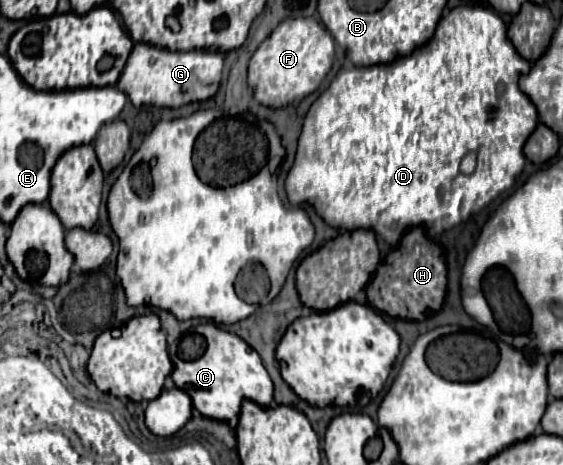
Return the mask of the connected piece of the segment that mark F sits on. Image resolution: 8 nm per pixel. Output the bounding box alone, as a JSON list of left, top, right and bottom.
[249,17,335,107]

